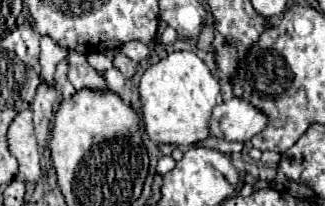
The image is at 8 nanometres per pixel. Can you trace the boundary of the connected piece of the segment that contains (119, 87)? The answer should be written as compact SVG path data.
M111 68L111 70L103 72L103 76L105 76L107 84L109 84L109 90L117 92L119 96L123 96L123 86L125 86L125 78L121 76L121 72L119 72L117 68Z

